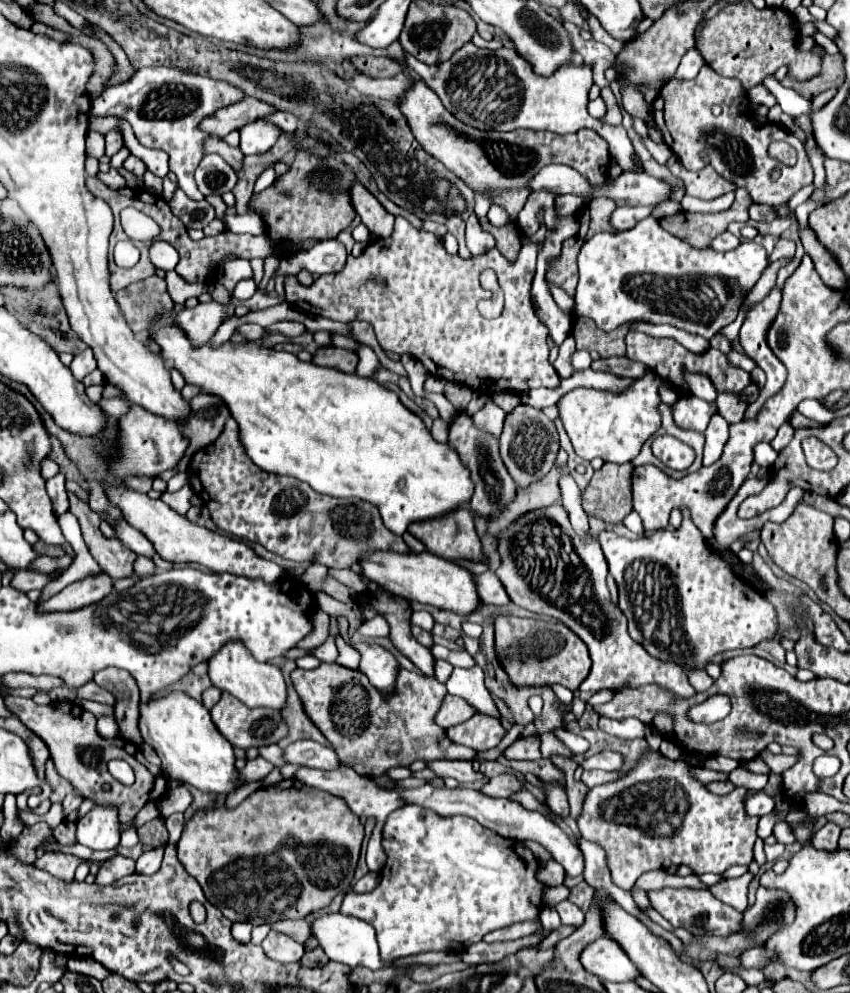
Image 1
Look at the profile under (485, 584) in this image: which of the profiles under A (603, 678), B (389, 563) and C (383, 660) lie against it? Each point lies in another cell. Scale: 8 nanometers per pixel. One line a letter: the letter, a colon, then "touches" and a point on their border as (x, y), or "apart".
A: touches (503, 586)
B: touches (477, 590)
C: apart

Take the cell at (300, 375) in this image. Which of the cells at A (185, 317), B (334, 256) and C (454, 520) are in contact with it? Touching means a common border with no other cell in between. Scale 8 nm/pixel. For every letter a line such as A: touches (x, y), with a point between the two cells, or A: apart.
A: touches (185, 335)
B: apart
C: touches (437, 517)

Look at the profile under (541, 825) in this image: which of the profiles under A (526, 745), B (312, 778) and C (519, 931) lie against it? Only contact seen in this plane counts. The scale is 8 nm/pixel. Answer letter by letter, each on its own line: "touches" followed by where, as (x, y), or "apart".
A: apart
B: touches (386, 790)
C: apart

